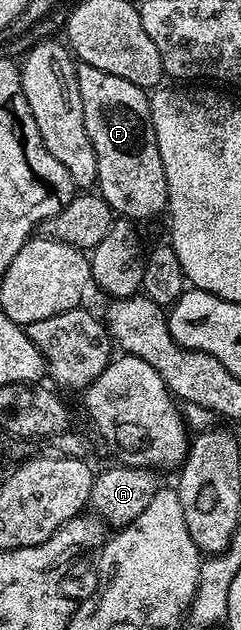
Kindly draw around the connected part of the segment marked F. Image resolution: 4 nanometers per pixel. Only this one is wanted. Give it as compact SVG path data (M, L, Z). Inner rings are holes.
M83 63L77 64L76 82L78 91L82 95L86 135L90 135L90 143L98 159L96 185L100 196L112 208L113 214L121 218L131 218L136 223L148 221L159 213L161 216L168 207L168 188L166 171L162 167L162 155L158 155L158 139L154 139L149 94L126 79L118 79L118 75L98 71L98 67L90 67Z

